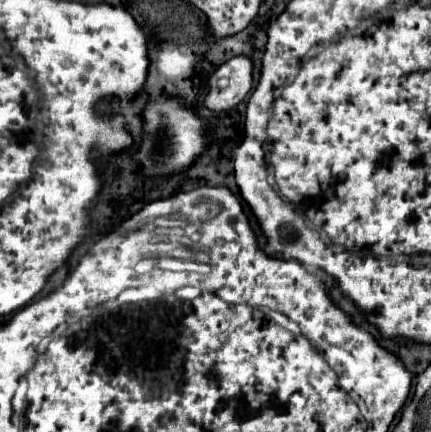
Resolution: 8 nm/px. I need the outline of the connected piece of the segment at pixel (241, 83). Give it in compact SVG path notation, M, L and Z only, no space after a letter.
M232 57L216 69L210 77L210 91L204 99L204 105L212 111L228 111L238 105L252 89L254 63L244 57Z

